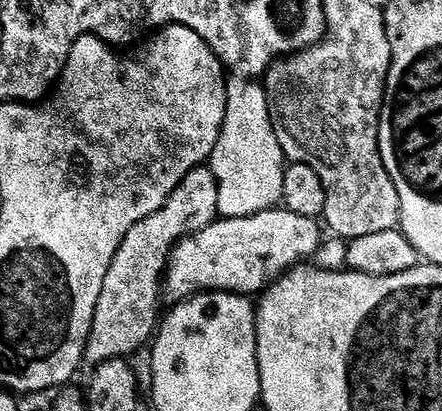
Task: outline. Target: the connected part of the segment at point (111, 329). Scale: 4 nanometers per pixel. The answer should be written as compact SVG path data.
M200 167L185 175L161 211L141 219L133 231L125 235L105 275L101 299L97 299L85 354L88 366L96 367L107 360L130 358L130 353L137 352L143 344L146 346L152 340L161 321L159 297L161 301L161 286L165 281L171 252L183 238L209 227L218 217L217 179L210 167Z

